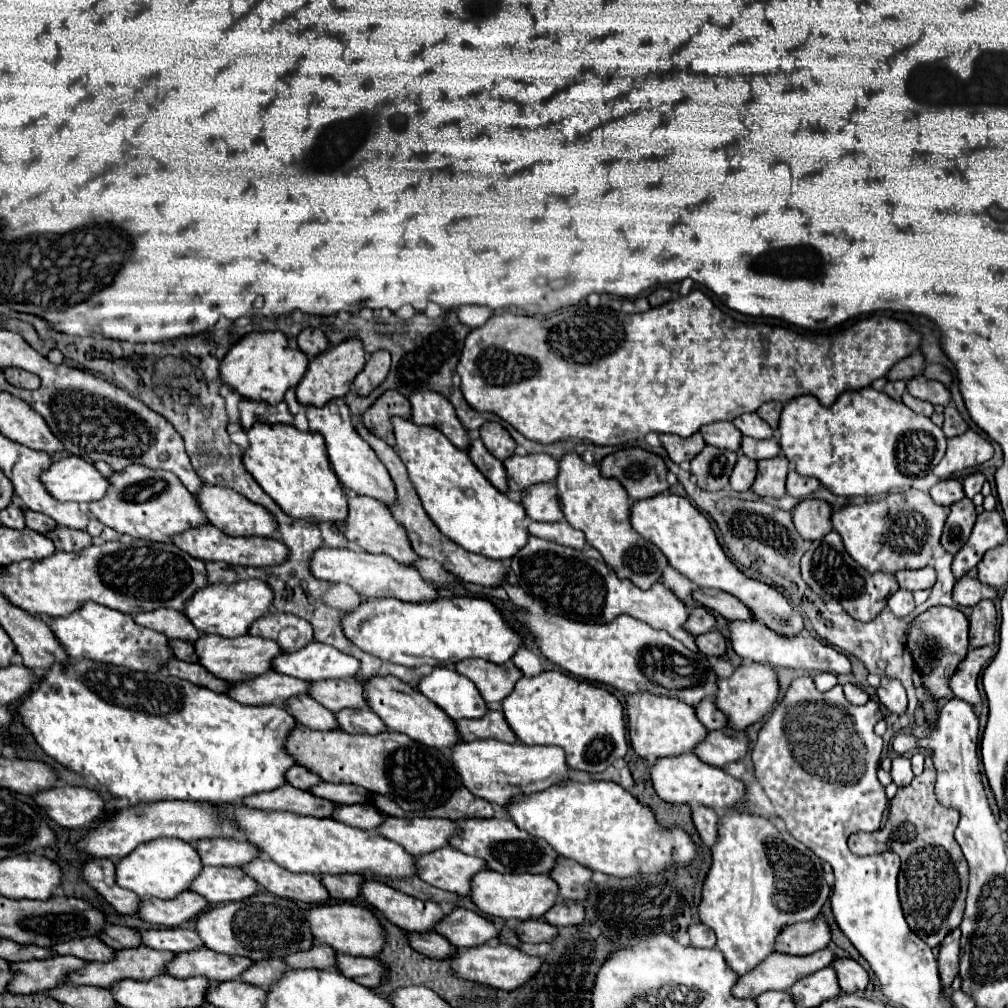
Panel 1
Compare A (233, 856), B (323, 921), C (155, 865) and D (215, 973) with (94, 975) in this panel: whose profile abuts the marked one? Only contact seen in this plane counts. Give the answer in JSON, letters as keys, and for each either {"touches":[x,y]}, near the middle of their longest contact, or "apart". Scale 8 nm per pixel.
{"A":"apart","B":"apart","C":"apart","D":{"touches":[170,964]}}

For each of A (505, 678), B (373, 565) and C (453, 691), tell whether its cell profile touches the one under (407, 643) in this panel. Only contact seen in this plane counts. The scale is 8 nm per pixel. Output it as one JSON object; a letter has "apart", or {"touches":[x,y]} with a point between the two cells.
{"A":{"touches":[483,659]},"B":{"touches":[401,600]},"C":{"touches":[446,665]}}

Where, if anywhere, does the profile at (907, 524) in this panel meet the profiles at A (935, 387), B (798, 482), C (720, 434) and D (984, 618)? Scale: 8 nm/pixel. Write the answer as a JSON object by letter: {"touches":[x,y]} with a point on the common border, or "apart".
{"A":"apart","B":"apart","C":"apart","D":"apart"}

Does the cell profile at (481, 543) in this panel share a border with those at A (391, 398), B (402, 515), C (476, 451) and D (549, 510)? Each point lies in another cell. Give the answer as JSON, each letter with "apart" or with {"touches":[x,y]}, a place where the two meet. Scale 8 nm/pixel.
{"A":{"touches":[392,426]},"B":{"touches":[431,518]},"C":{"touches":[484,475]},"D":{"touches":[523,506]}}

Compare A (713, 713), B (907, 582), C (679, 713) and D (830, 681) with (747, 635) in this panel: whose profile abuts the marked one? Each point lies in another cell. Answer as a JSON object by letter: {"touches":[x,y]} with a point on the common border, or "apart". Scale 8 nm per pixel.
{"A":"apart","B":"apart","C":"apart","D":{"touches":[828,672]}}

